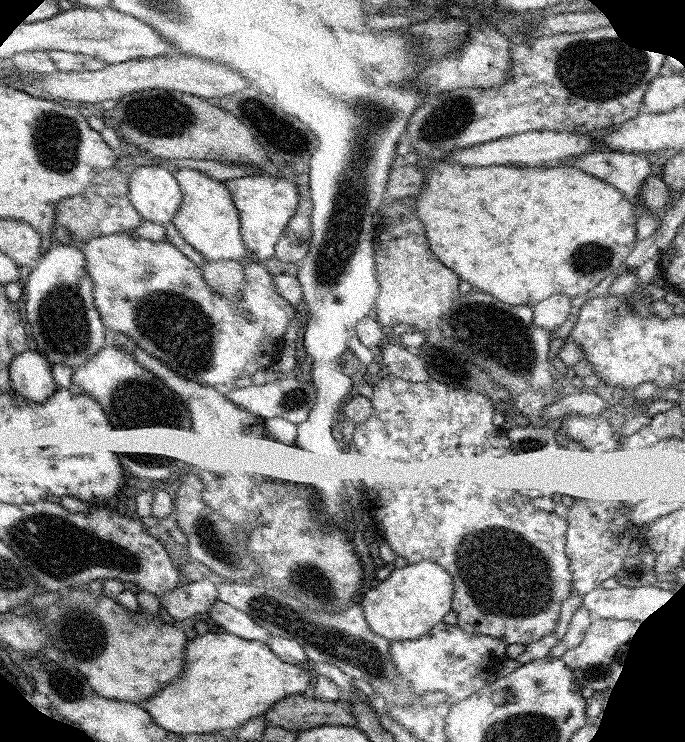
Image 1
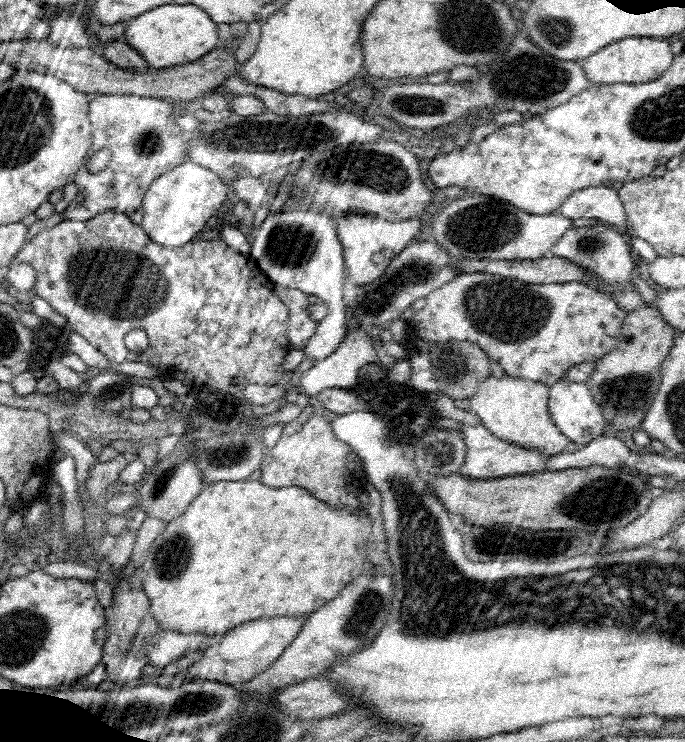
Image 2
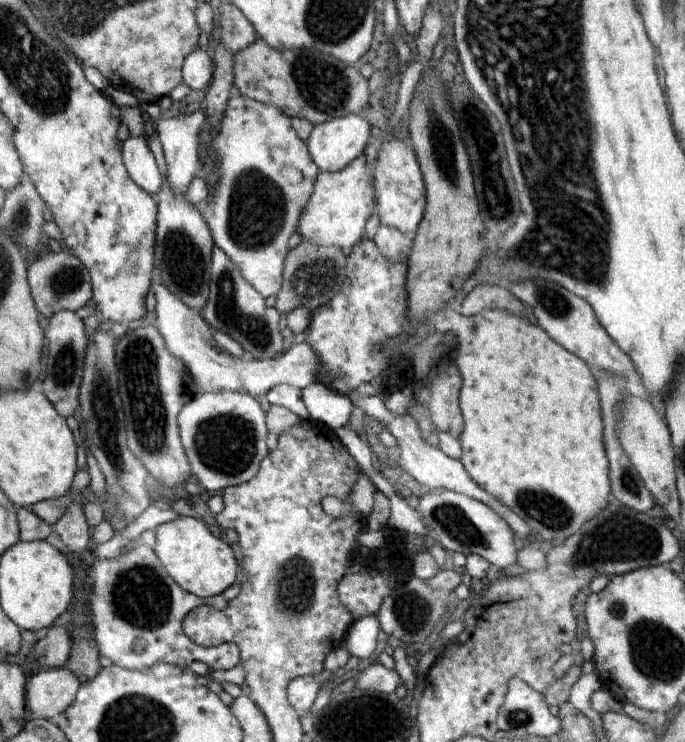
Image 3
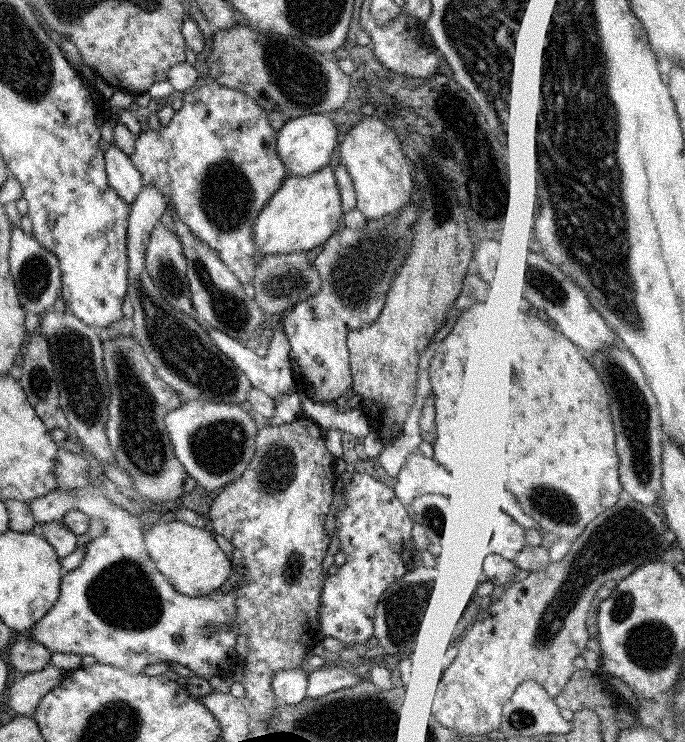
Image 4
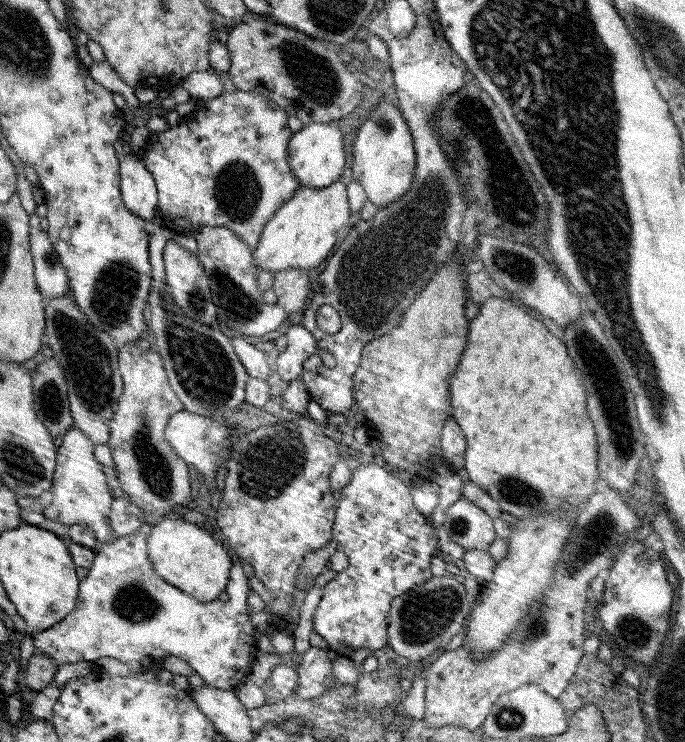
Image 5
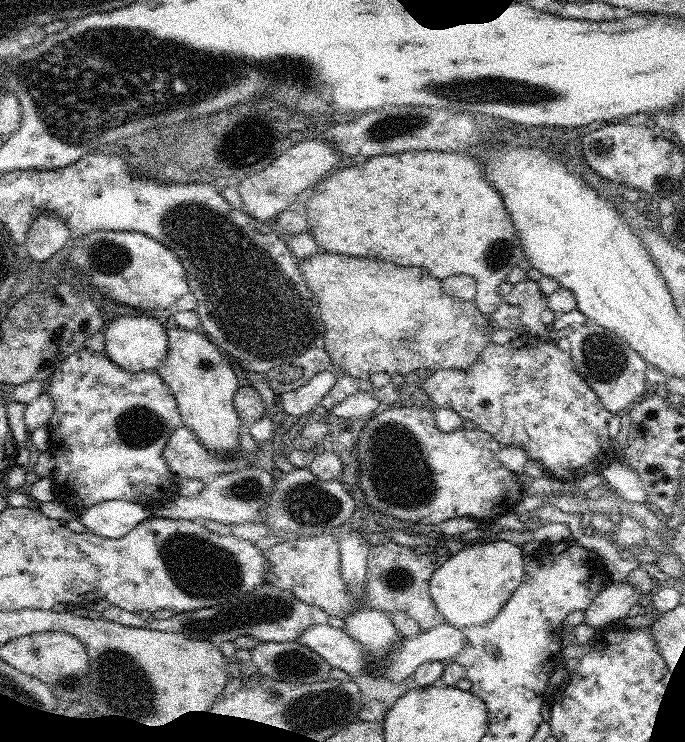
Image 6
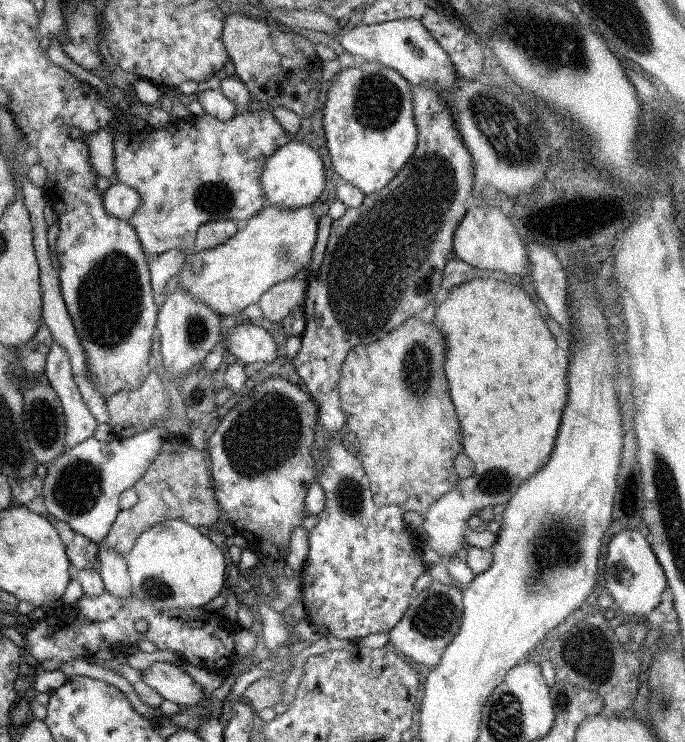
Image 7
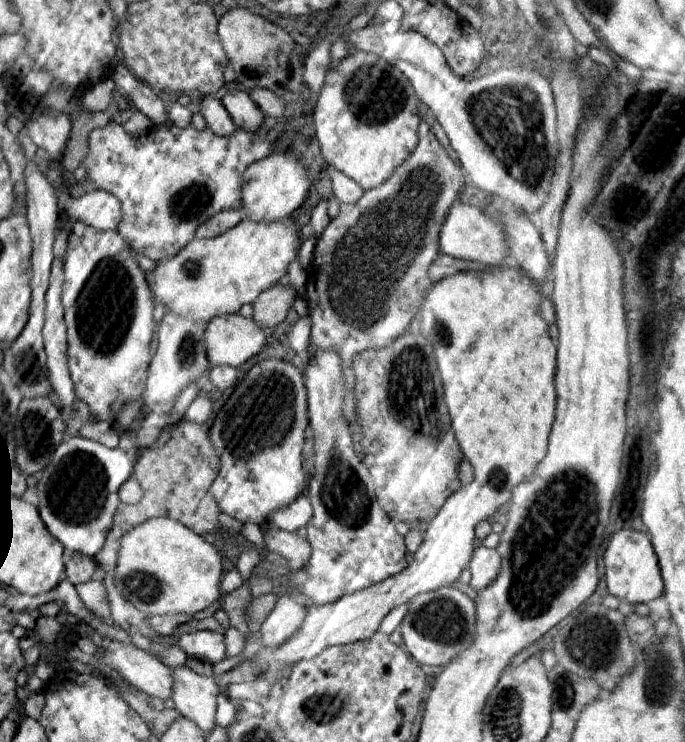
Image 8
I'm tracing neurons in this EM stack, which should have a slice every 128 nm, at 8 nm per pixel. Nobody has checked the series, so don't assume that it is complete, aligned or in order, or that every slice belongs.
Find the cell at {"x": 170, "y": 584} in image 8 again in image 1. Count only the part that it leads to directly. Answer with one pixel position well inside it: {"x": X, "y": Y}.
{"x": 412, "y": 602}

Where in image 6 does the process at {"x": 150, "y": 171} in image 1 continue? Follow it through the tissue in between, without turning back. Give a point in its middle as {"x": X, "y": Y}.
{"x": 139, "y": 343}

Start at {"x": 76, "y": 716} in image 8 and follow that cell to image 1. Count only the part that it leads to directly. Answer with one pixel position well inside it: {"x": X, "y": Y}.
{"x": 503, "y": 731}

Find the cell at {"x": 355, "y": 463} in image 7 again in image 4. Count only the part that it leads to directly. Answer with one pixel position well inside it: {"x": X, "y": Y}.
{"x": 375, "y": 531}

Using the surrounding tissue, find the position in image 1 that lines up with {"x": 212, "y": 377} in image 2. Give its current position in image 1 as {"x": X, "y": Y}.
{"x": 460, "y": 415}

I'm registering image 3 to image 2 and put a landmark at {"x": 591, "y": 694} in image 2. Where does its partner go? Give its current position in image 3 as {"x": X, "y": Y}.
{"x": 626, "y": 78}

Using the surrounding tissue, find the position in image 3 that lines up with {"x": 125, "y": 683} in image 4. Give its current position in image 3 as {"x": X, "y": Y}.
{"x": 139, "y": 686}

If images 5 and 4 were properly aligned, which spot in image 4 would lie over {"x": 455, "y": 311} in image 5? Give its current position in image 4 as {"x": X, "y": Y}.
{"x": 438, "y": 308}

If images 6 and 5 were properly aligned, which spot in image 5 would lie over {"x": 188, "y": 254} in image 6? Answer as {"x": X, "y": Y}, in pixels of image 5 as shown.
{"x": 408, "y": 188}

